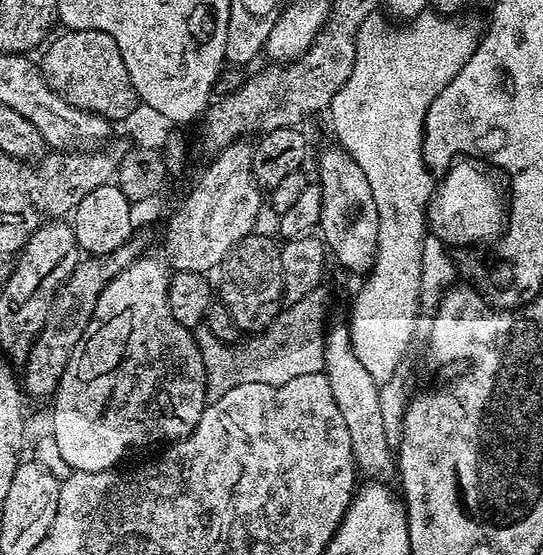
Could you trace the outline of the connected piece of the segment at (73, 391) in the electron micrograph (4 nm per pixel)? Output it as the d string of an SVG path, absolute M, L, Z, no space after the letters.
M144 254L136 259L120 275L113 277L113 281L109 281L109 285L105 285L101 297L97 297L97 305L93 309L89 325L81 337L79 347L73 349L73 357L69 357L69 365L65 365L65 373L61 377L59 388L56 389L53 396L55 408L51 411L49 433L57 441L59 450L64 455L65 461L69 461L72 471L109 471L118 468L122 464L119 462L130 451L135 451L138 447L145 446L146 443L155 443L158 439L167 439L163 441L183 439L189 433L193 433L193 429L197 429L197 421L201 421L201 413L207 408L209 402L207 397L207 374L205 373L199 342L196 341L192 328L181 325L173 317L169 305L169 285L173 274L172 268L166 258L160 257L158 259L155 255L146 255Z

